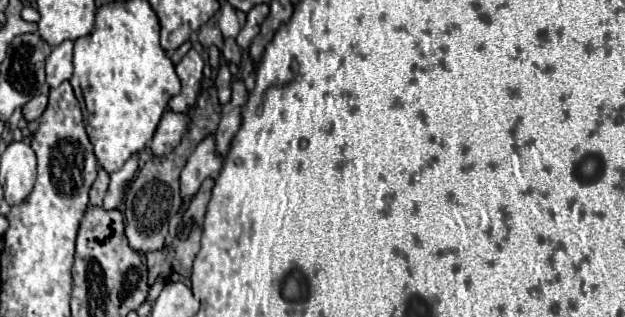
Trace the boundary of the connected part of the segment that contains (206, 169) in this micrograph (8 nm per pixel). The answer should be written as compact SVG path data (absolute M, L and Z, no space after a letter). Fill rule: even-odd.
M208 134L196 150L190 154L186 166L182 168L182 178L180 178L180 190L182 198L190 198L198 192L200 184L214 172L222 168L222 156L216 152L216 138L214 134Z

